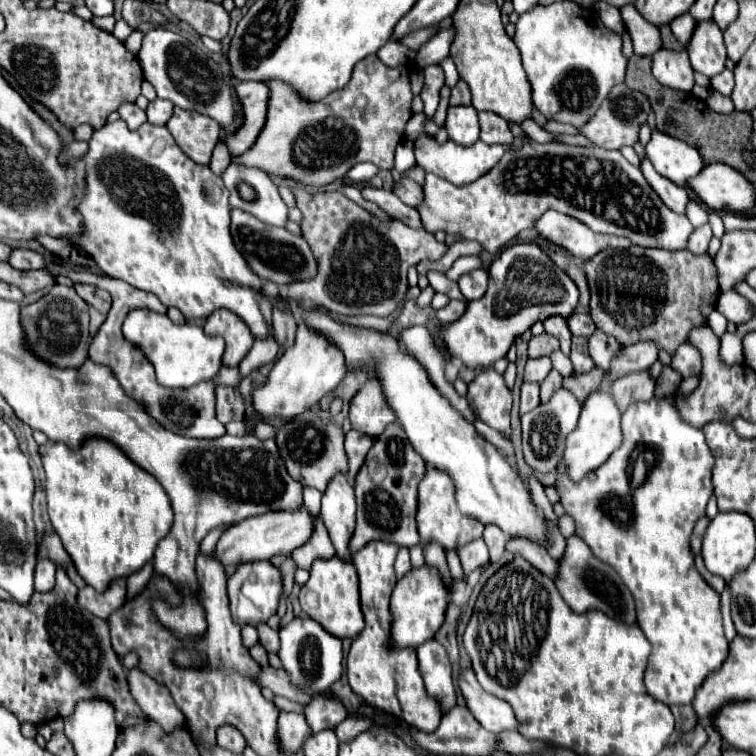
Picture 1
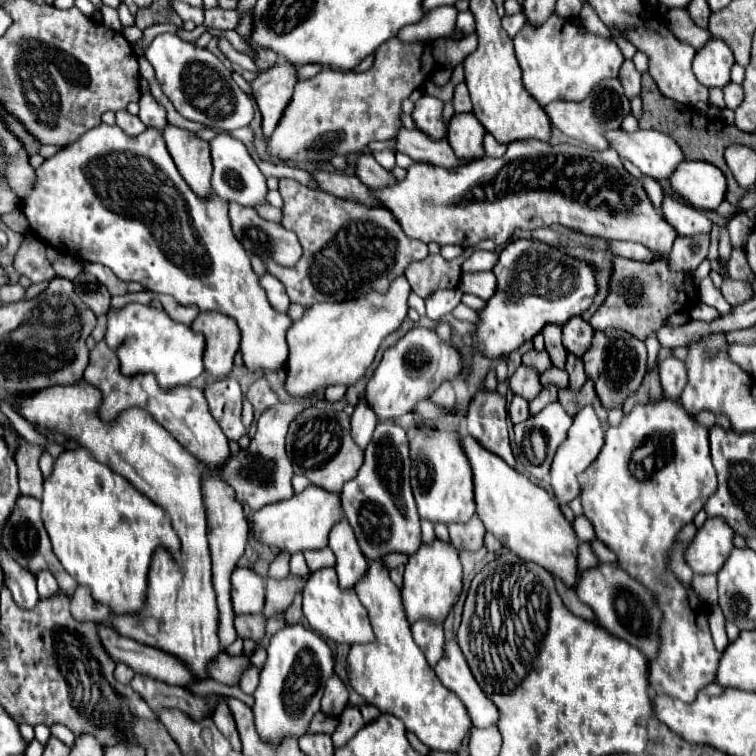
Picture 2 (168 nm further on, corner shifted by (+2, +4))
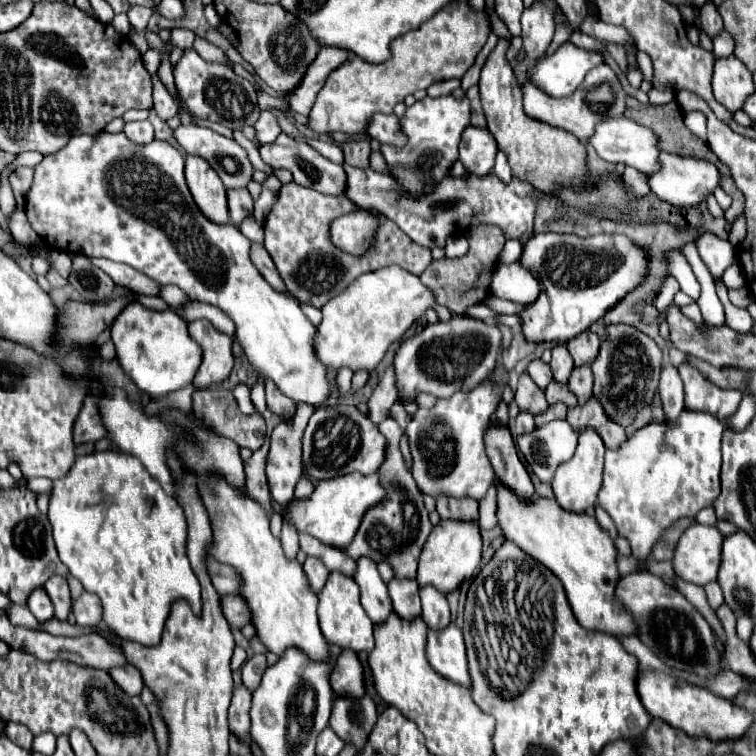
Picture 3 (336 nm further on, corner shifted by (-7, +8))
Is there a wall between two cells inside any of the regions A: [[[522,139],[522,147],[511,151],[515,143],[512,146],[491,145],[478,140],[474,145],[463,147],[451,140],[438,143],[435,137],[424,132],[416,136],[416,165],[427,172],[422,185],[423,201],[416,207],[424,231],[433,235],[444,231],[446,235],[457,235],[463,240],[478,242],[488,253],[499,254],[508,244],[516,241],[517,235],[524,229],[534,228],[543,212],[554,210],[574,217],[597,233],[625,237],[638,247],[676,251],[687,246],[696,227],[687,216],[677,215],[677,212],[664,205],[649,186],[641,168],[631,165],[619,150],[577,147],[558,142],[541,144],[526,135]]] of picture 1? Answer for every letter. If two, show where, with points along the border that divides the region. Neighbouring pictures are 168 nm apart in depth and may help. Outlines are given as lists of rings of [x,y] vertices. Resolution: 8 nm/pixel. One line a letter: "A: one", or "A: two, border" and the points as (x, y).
A: two, border (510, 151), (508, 150), (492, 167), (466, 184), (455, 185), (437, 174), (427, 173)

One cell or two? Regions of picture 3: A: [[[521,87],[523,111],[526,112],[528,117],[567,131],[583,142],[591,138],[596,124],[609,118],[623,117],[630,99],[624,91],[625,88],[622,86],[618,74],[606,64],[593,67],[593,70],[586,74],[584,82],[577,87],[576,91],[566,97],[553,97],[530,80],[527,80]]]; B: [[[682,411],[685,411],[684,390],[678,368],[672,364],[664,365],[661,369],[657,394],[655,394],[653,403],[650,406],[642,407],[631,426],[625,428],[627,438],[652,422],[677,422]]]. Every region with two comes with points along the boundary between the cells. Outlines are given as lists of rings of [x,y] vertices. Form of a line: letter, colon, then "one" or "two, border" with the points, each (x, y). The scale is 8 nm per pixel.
A: one
B: two, border (657, 393), (661, 407), (665, 421)

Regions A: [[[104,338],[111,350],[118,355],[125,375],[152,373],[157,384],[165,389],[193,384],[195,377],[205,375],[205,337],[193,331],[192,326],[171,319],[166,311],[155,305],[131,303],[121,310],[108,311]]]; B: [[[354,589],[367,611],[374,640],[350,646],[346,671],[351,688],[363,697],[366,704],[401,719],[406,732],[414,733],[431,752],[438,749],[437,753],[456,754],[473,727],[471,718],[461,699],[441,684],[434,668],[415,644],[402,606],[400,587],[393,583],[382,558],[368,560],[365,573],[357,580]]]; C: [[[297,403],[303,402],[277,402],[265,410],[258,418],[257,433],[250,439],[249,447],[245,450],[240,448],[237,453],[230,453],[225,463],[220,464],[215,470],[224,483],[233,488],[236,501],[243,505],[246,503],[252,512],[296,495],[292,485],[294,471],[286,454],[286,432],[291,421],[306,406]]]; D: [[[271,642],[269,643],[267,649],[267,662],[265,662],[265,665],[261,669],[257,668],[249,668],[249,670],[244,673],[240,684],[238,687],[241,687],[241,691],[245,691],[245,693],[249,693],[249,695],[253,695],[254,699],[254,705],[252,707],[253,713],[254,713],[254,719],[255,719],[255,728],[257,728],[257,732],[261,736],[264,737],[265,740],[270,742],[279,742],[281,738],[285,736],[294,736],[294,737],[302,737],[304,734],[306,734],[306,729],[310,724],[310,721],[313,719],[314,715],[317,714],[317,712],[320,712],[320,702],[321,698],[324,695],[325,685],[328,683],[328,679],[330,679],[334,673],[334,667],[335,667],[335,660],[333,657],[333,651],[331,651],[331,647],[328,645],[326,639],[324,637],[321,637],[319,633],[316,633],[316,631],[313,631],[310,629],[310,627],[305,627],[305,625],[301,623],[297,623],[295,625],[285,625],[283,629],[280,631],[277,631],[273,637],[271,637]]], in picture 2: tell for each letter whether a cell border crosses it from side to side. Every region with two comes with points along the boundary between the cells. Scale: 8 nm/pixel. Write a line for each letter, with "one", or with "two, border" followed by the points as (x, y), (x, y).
A: one
B: one
C: one
D: two, border (260, 669), (259, 681), (253, 694)

